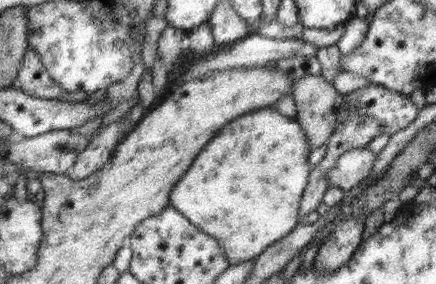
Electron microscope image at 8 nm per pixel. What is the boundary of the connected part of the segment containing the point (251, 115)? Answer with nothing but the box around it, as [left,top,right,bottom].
[169,107,313,265]

